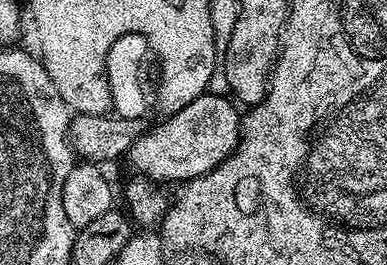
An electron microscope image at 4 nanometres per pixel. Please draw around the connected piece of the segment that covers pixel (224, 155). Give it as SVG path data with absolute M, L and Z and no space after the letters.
M206 91L181 109L170 112L166 121L159 122L154 129L146 128L135 139L127 154L127 162L137 172L134 174L154 183L184 183L207 175L207 171L219 167L236 151L241 139L242 114L237 113L238 106L228 96L220 97L213 92Z

